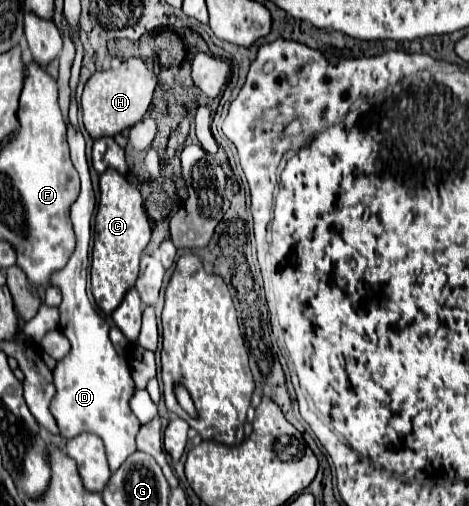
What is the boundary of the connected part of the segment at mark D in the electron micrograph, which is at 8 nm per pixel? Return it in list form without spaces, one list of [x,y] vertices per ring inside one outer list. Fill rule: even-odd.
[[[68,127],[68,143],[70,143],[70,159],[80,175],[80,195],[70,207],[70,219],[76,233],[76,249],[70,255],[68,263],[52,273],[50,285],[58,287],[62,293],[60,303],[60,329],[68,337],[72,349],[70,353],[58,361],[54,369],[54,385],[56,385],[56,397],[52,399],[50,411],[60,427],[60,435],[66,439],[76,437],[82,431],[96,433],[106,447],[108,465],[114,473],[134,451],[136,443],[134,437],[140,429],[140,421],[132,413],[128,399],[134,391],[134,381],[130,377],[130,369],[124,357],[120,357],[108,337],[108,323],[98,315],[98,311],[92,307],[88,295],[86,295],[86,267],[88,267],[88,245],[90,245],[90,221],[96,205],[94,189],[90,183],[90,171],[88,161],[84,155],[84,137],[76,133],[72,127]]]

